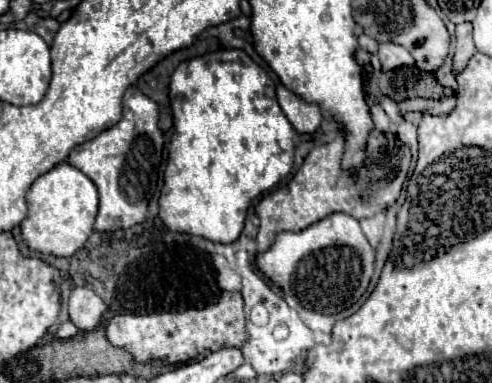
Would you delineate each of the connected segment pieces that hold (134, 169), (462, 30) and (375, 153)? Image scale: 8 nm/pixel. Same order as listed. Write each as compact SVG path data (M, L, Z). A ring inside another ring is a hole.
M130 86L126 90L122 104L124 104L122 120L116 126L104 130L94 140L80 144L68 156L68 164L78 168L80 172L84 172L98 188L100 206L98 206L96 222L94 222L96 232L126 230L136 224L142 224L146 220L150 198L156 190L156 180L158 180L158 170L160 170L160 160L162 160L162 146L164 146L164 136L158 128L158 106L148 96L144 96L136 86Z
M464 22L456 26L456 48L454 48L454 58L452 58L452 72L458 76L468 60L476 54L476 46L472 42L472 24Z
M338 134L336 140L324 146L316 146L306 156L304 164L286 186L270 192L266 198L258 202L256 206L256 214L260 218L260 228L256 236L258 252L264 252L274 242L278 232L304 230L310 224L334 212L346 212L358 220L368 218L374 216L380 208L388 208L396 202L410 166L410 150L406 146L394 140L392 134L370 134L368 160L358 180L352 180L348 174L342 172L340 168L342 154L344 154L344 138L342 134Z

